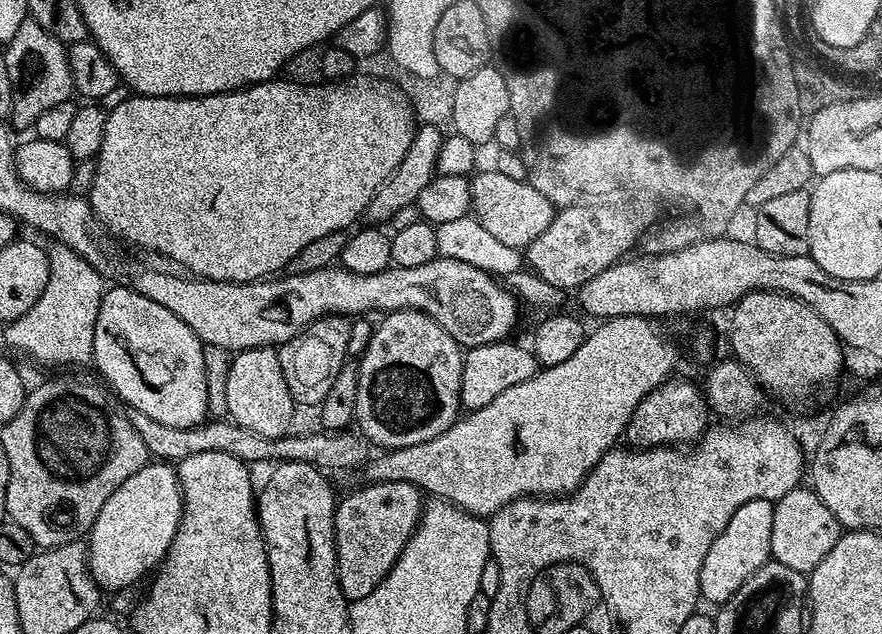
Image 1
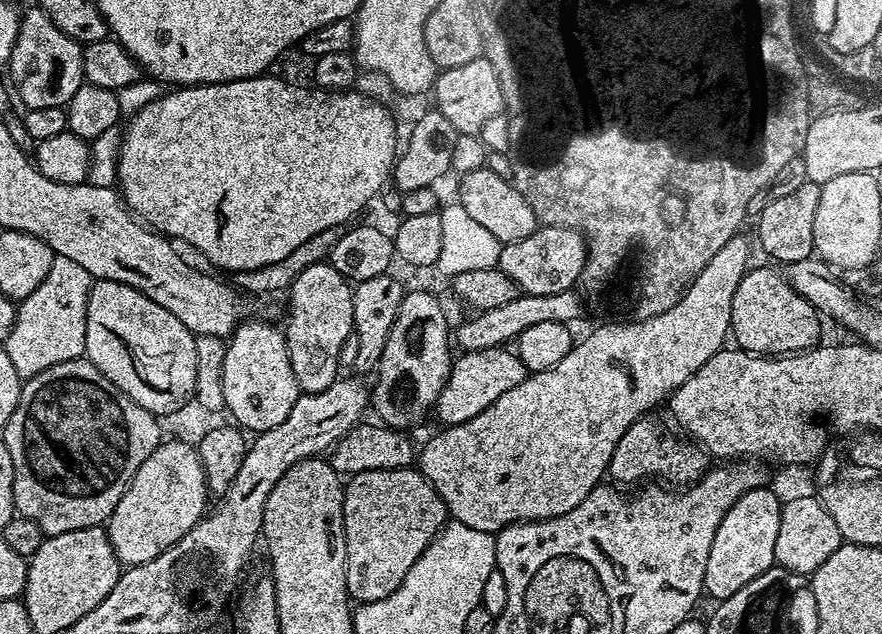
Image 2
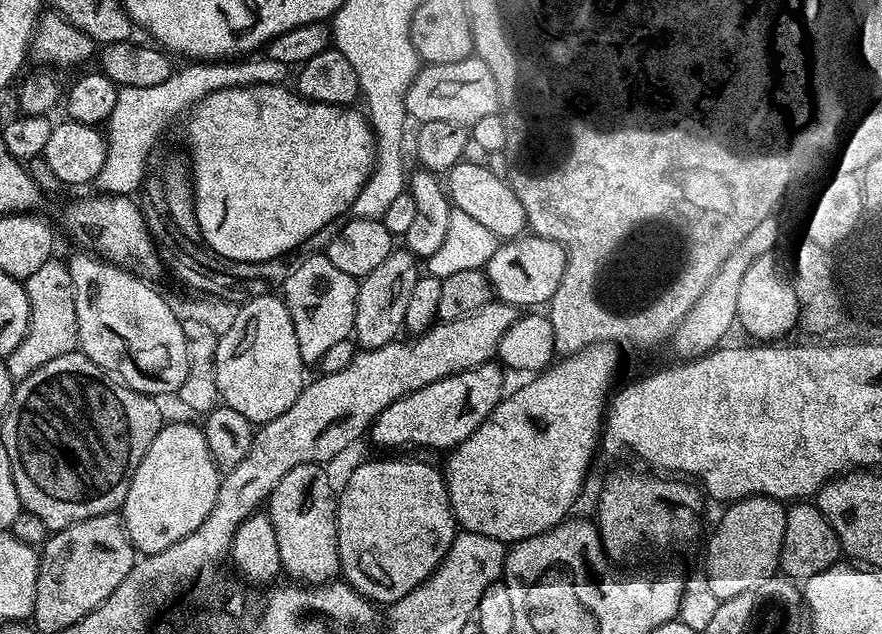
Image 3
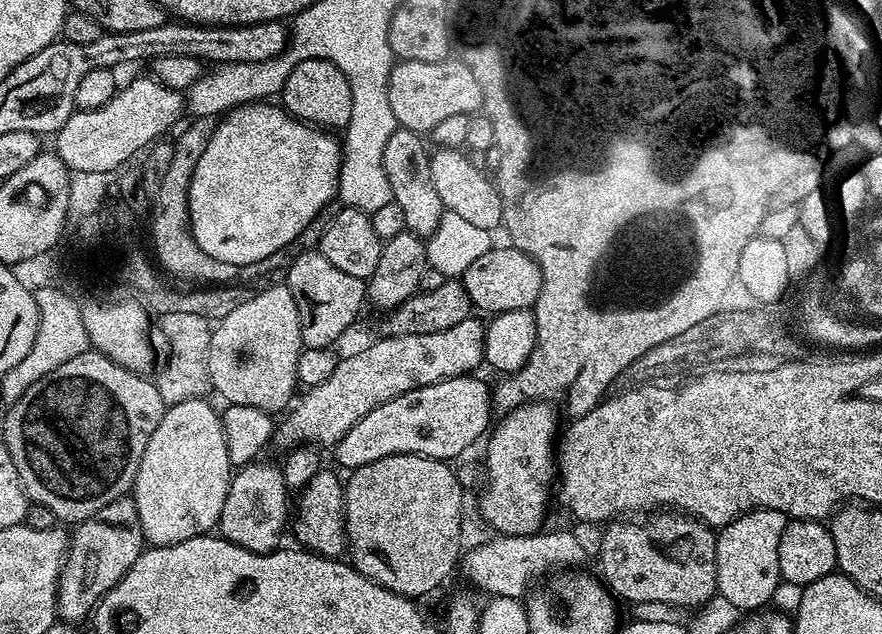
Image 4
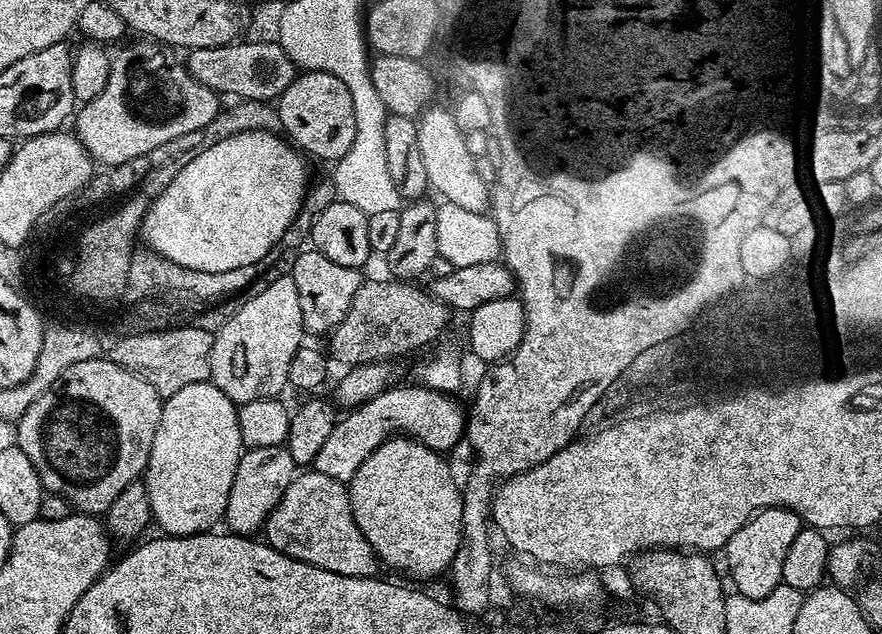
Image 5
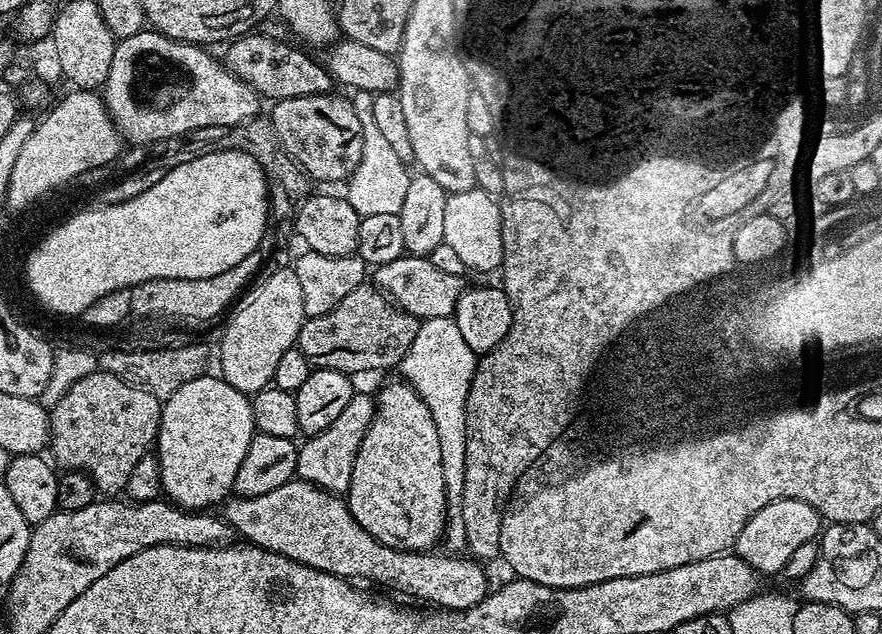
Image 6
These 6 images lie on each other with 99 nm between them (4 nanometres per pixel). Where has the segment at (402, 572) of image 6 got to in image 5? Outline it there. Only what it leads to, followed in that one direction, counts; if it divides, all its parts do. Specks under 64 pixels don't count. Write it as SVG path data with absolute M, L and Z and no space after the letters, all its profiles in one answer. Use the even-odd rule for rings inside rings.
M313 468L297 473L294 482L286 488L281 502L278 502L278 506L271 511L270 518L267 519L264 527L265 534L265 541L272 548L286 553L288 557L294 557L295 560L318 566L319 569L331 573L344 574L346 577L372 577L380 570L376 552L366 541L365 535L354 520L347 485Z

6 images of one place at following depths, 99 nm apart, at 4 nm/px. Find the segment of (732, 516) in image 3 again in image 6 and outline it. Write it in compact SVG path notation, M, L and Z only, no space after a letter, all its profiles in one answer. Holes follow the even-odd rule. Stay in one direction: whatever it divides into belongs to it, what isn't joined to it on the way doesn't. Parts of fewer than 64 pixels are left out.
M775 500L770 506L762 506L746 526L742 526L742 534L738 534L734 545L735 555L741 556L757 574L764 572L783 573L786 562L790 562L790 554L798 550L805 542L816 540L822 531L822 518L806 502L797 500Z

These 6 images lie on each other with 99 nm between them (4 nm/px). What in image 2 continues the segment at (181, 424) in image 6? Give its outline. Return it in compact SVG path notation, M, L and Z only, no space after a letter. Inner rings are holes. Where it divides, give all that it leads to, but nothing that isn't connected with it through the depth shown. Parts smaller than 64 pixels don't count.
M165 439L138 466L128 489L122 494L112 517L106 522L106 531L114 554L121 565L145 564L150 558L158 558L162 550L174 546L205 515L204 503L210 499L204 481L204 467L199 451L182 439Z

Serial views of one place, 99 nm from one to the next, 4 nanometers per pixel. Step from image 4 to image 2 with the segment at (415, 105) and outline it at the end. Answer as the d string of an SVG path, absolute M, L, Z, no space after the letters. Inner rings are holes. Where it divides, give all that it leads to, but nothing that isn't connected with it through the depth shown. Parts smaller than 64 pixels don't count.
M483 54L474 58L474 62L466 62L466 66L443 69L430 89L430 96L435 111L446 114L450 126L454 126L456 133L461 136L479 136L482 126L490 118L504 112L502 82L498 82L494 66Z

